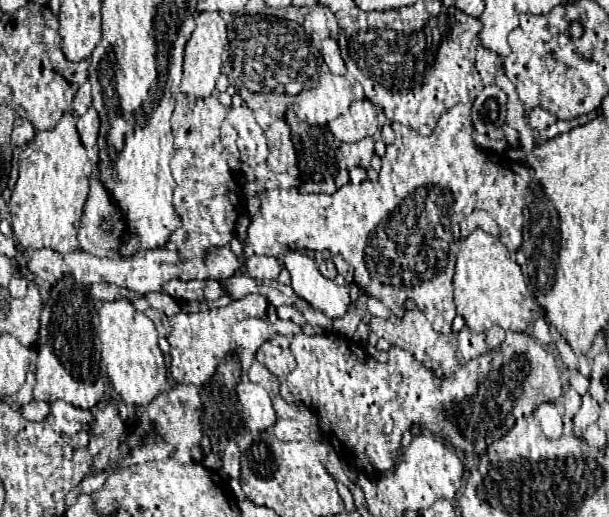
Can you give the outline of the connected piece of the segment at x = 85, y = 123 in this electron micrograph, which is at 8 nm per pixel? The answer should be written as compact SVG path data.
M88 108L88 112L78 118L76 128L78 128L78 134L80 134L82 144L86 146L90 161L92 163L97 162L99 153L98 136L100 132L100 118L98 118L98 112L96 112L94 108Z

